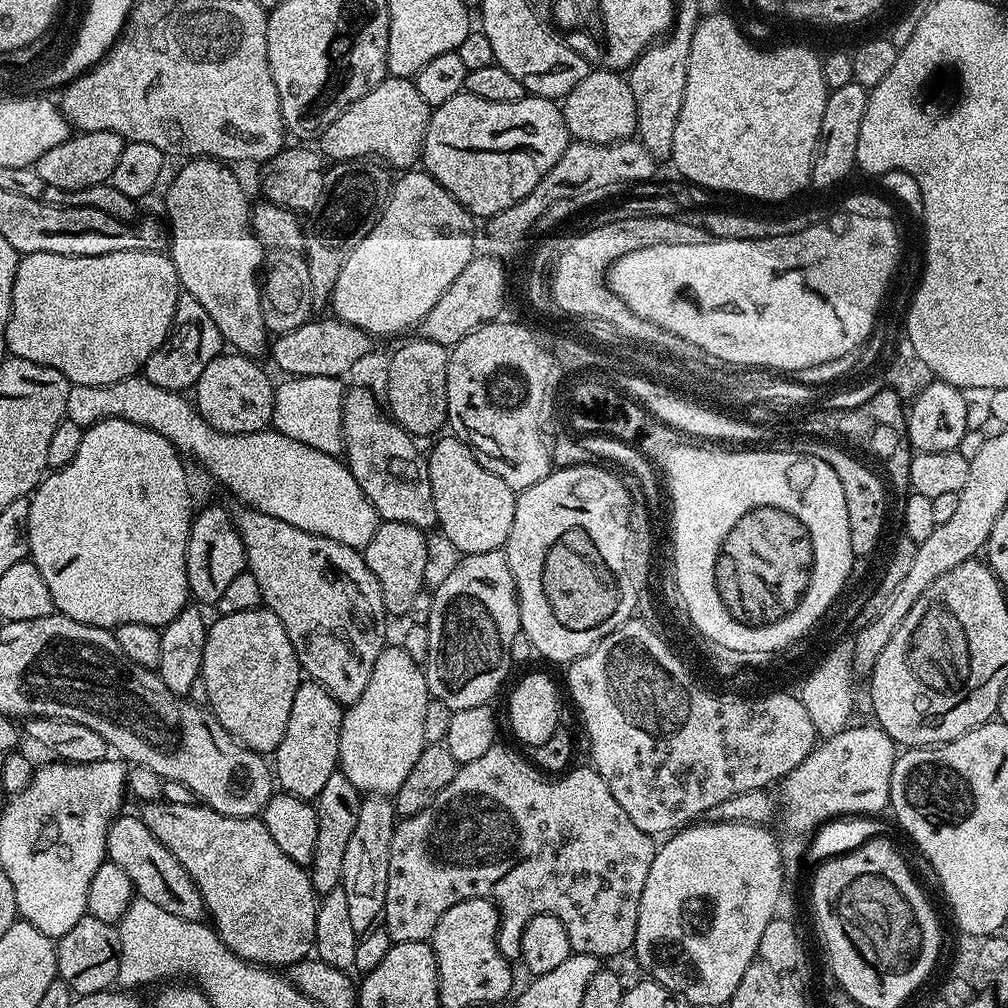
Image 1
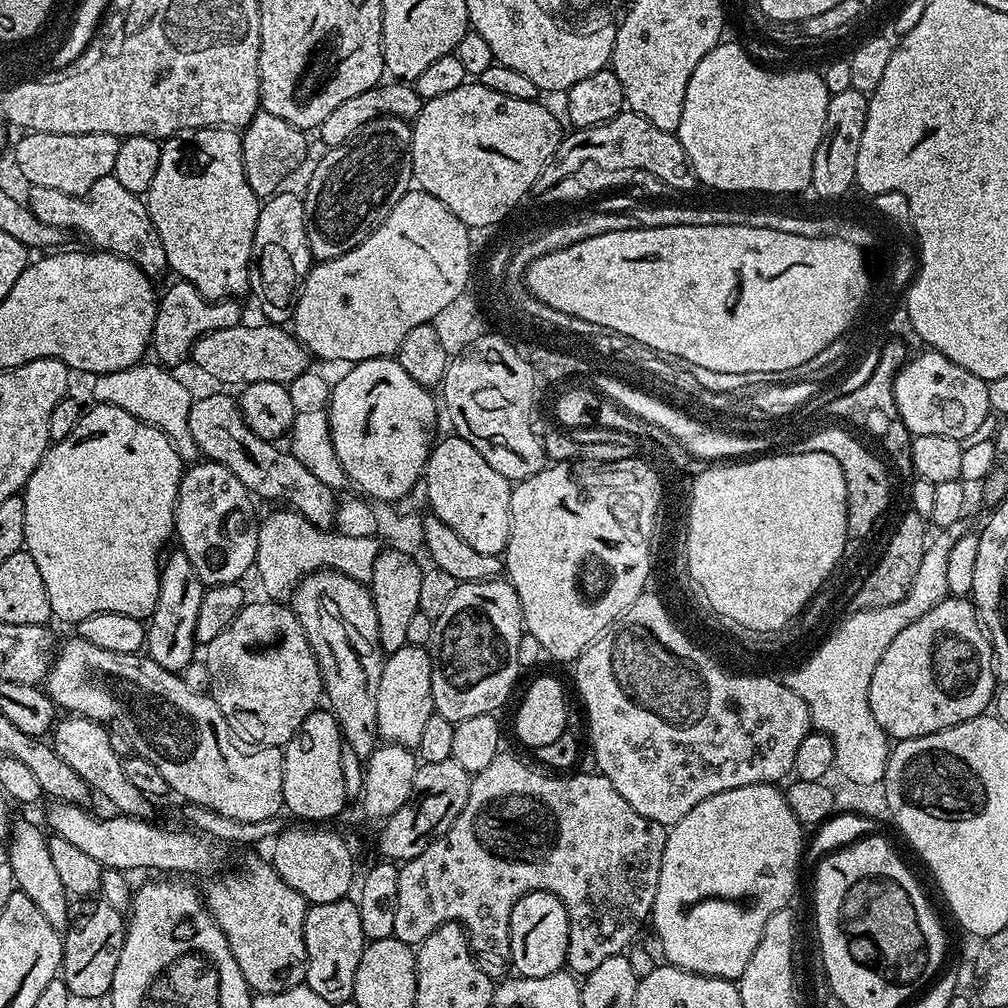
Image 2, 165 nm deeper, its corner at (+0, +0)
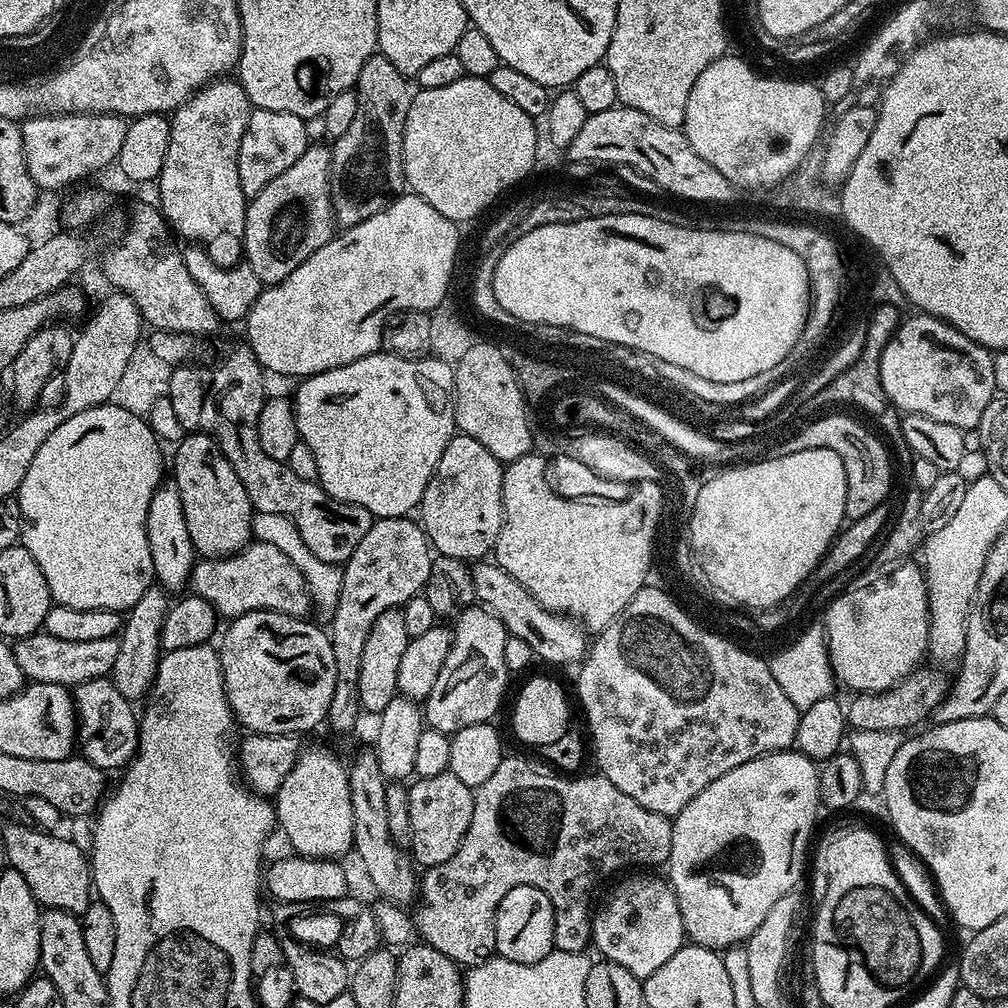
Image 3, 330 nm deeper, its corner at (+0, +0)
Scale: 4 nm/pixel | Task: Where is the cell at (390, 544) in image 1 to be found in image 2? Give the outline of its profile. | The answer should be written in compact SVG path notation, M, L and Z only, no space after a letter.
M391 546L385 547L374 562L370 591L374 602L374 614L378 614L378 642L384 653L397 652L408 643L408 623L419 612L418 597L422 595L422 568L417 557L408 556L405 552Z

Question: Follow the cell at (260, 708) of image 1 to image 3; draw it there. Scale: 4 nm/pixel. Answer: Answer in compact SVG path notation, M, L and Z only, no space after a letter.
M251 612L235 617L232 624L224 632L224 641L218 644L220 654L220 665L222 666L222 678L224 679L224 693L228 696L228 705L232 708L232 715L236 717L241 725L248 727L249 733L258 736L269 736L270 734L286 734L296 736L300 732L308 732L311 728L323 725L327 721L327 711L330 710L330 698L333 697L335 684L335 662L334 650L331 649L332 640L327 631L324 632L316 624L311 624L311 619L299 616L287 616L284 612Z

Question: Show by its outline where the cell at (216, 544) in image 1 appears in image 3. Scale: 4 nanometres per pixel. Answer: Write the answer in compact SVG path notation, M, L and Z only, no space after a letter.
M201 432L185 435L175 445L176 457L170 460L170 472L182 498L190 541L204 558L235 556L253 539L252 516L254 509L246 494L246 486L238 482L234 466L222 454L218 442Z

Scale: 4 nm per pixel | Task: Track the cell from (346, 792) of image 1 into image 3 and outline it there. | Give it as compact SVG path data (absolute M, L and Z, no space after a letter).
M379 517L372 523L365 538L359 542L354 554L343 565L341 592L330 618L329 636L334 650L335 684L327 727L340 734L352 731L362 717L358 677L362 666L363 647L378 615L386 610L403 607L412 597L419 595L429 580L433 562L432 548L423 527L409 517Z

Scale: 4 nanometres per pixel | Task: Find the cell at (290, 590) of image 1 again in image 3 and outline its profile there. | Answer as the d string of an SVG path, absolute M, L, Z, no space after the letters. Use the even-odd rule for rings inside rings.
M375 751L360 752L347 765L350 782L350 810L354 810L354 856L360 859L368 880L380 891L379 895L392 904L408 906L418 896L418 872L409 853L390 838L390 822L386 806L388 779L382 774ZM413 868L413 869L412 869ZM416 871L416 872L415 872ZM412 900L412 901L411 901Z

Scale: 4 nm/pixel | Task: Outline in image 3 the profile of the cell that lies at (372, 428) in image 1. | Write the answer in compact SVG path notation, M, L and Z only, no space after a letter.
M476 562L471 565L471 570L477 601L500 619L509 636L522 638L522 642L527 642L533 657L540 659L541 656L548 664L575 665L583 661L590 647L590 640L577 621L565 618L559 612L546 610L533 598L530 590L522 586L522 582L506 574L506 570L502 570L498 563Z

